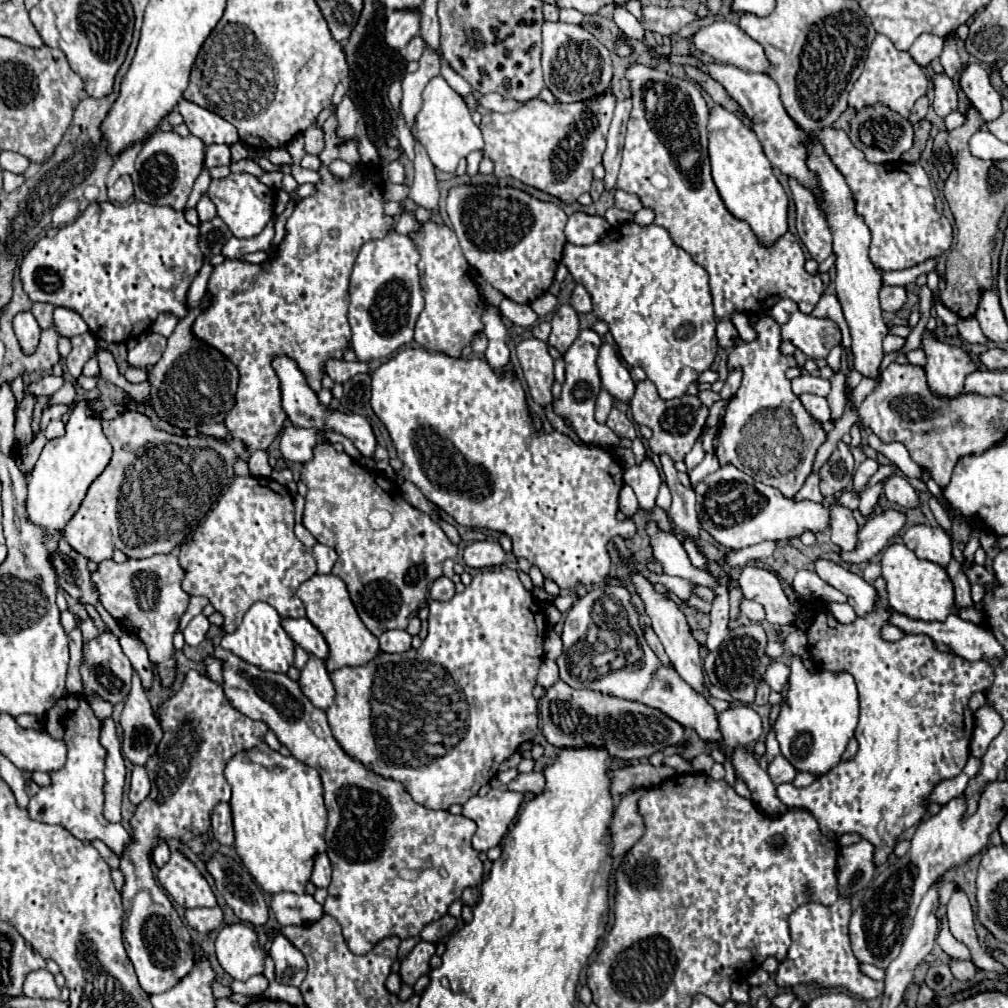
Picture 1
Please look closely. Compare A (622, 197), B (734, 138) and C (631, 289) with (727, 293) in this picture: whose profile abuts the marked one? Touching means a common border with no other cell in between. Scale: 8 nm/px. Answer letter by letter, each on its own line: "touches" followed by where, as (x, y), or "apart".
A: touches (633, 193)
B: touches (722, 199)
C: touches (695, 262)

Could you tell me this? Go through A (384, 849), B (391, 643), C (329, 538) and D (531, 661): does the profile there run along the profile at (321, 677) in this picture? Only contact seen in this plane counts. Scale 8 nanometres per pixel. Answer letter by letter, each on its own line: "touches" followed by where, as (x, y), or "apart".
A: touches (308, 698)
B: apart
C: apart
D: touches (334, 689)

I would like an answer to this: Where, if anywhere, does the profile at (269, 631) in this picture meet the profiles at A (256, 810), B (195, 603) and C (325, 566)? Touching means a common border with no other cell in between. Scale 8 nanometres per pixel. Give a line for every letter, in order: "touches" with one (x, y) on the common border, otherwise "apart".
A: apart
B: apart
C: apart

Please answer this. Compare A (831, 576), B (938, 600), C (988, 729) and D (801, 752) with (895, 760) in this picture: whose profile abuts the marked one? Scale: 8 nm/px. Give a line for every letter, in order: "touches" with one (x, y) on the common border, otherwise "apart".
A: touches (877, 603)
B: touches (885, 590)
C: touches (971, 734)
D: touches (856, 691)

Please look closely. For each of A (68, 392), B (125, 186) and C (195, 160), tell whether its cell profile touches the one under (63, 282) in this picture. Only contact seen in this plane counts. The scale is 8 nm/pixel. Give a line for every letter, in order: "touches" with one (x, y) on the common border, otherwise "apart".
A: apart
B: touches (117, 202)
C: touches (158, 204)

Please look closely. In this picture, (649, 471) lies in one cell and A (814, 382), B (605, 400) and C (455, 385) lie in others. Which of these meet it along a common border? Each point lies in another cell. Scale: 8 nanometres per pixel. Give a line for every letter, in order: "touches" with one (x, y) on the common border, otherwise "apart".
A: apart
B: apart
C: touches (622, 477)

